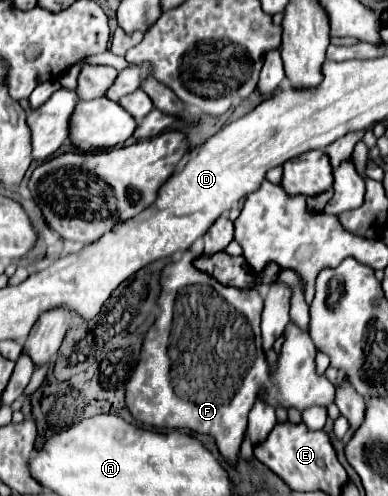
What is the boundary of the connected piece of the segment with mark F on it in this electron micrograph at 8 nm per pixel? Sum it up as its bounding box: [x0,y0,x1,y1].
[126,250,334,468]

